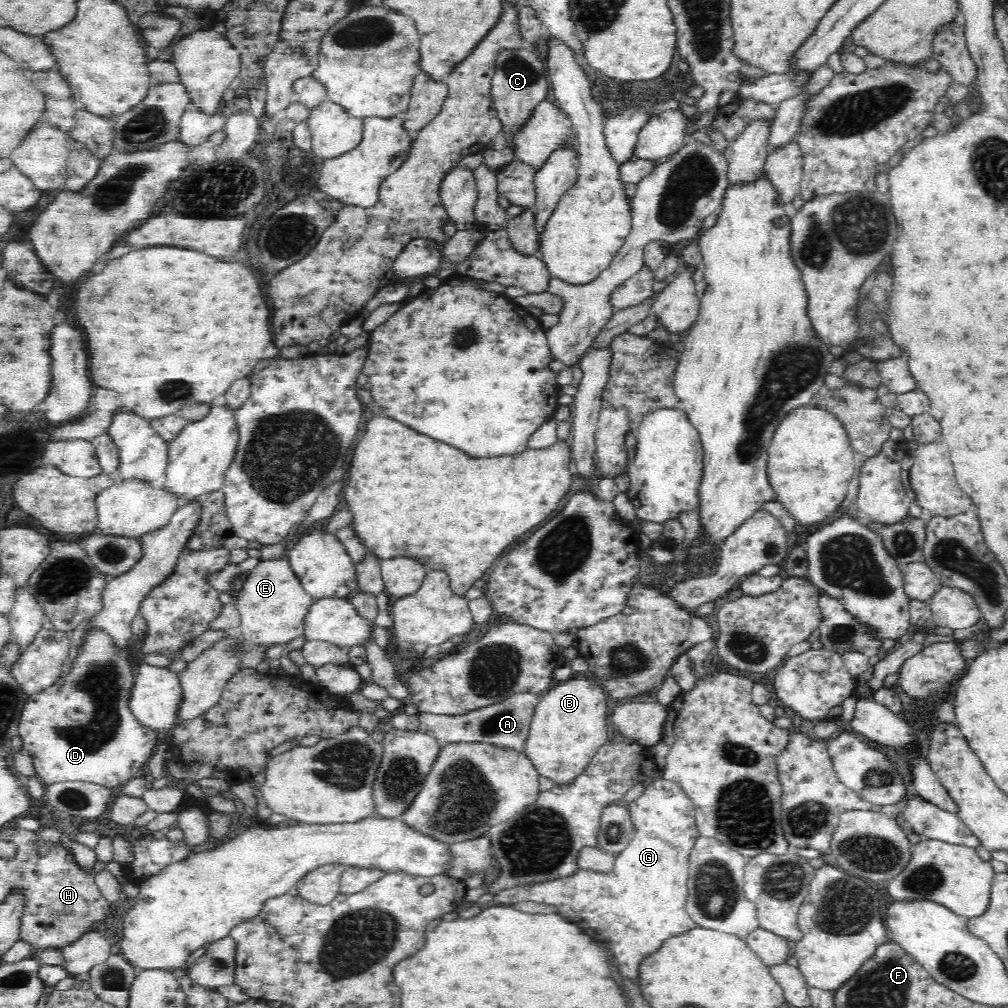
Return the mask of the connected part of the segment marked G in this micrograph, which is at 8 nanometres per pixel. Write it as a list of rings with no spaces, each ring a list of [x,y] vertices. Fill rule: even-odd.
[[[661,776],[647,783],[646,790],[636,800],[630,801],[625,806],[635,831],[630,842],[615,855],[613,867],[609,871],[596,872],[578,867],[569,875],[522,885],[522,892],[524,892],[524,899],[528,898],[534,902],[544,902],[554,906],[558,916],[573,923],[582,931],[588,928],[588,932],[590,930],[598,930],[598,934],[604,932],[604,938],[612,940],[612,948],[614,948],[614,956],[618,960],[616,964],[620,972],[624,977],[635,982],[635,978],[638,977],[638,971],[636,971],[638,962],[648,953],[658,950],[662,944],[660,940],[666,939],[666,936],[672,938],[688,930],[690,926],[694,926],[685,909],[685,898],[687,897],[689,856],[698,836],[698,830],[694,826],[691,800],[675,782],[663,779]],[[630,950],[636,952],[636,962],[626,962],[632,958]]]

